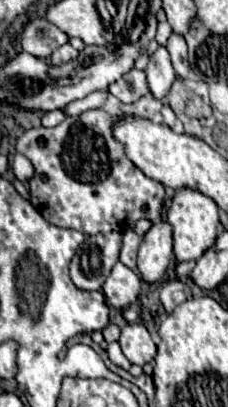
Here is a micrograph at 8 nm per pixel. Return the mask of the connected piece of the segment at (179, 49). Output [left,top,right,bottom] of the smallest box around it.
[165,35,189,79]

